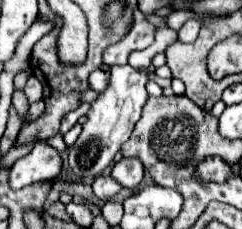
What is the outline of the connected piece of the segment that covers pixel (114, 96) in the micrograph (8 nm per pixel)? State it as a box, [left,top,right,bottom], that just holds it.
[68,64,154,178]

